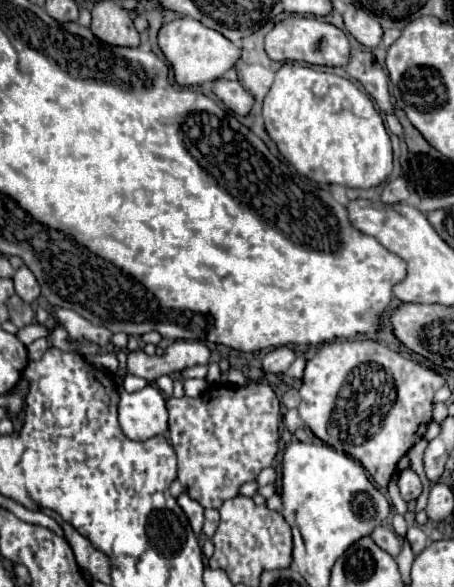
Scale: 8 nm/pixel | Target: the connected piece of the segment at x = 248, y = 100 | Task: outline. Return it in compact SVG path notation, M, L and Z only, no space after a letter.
M218 79L214 83L214 93L236 115L242 115L242 117L250 115L252 105L254 105L254 97L238 81Z

